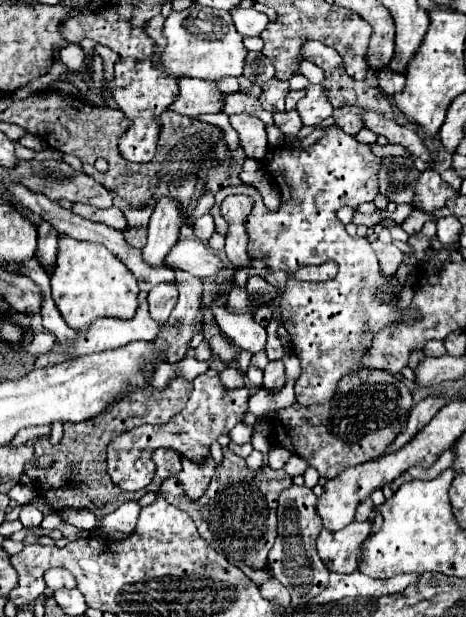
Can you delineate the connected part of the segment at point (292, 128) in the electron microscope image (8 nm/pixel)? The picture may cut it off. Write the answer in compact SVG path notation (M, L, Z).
M292 110L292 112L276 112L274 114L274 124L278 126L280 132L284 132L284 136L294 136L302 128L302 120L300 120L296 110Z

